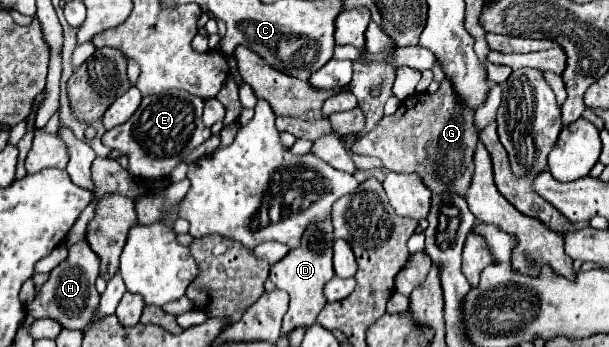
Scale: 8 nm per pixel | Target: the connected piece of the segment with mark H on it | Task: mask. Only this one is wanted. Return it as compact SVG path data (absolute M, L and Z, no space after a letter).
M81 240L81 242L73 244L73 246L69 246L67 260L63 260L49 274L49 280L43 284L41 292L27 306L27 312L33 318L53 318L63 328L83 330L91 320L93 310L99 306L99 292L95 290L97 276L99 276L99 256L91 250L89 242Z

